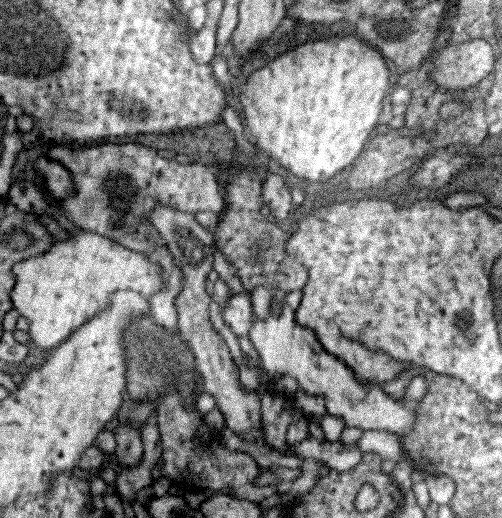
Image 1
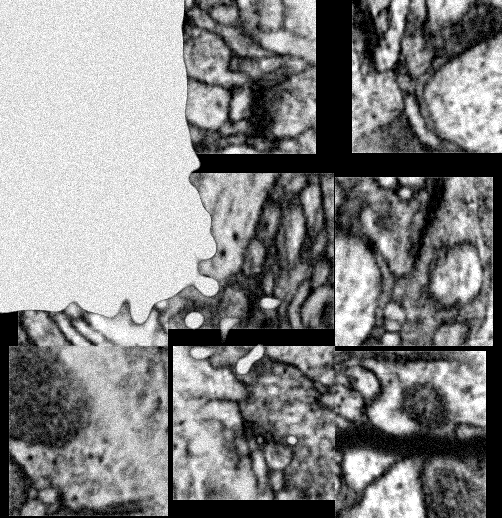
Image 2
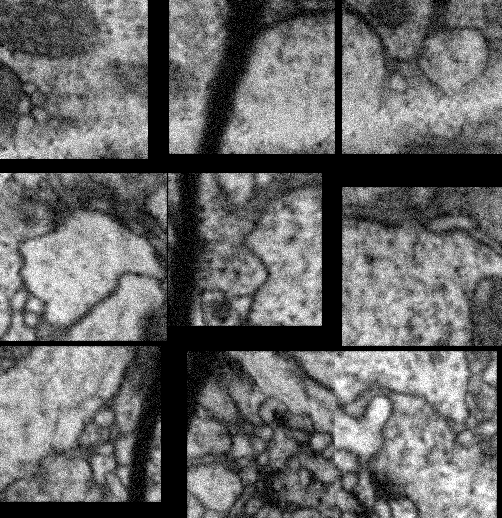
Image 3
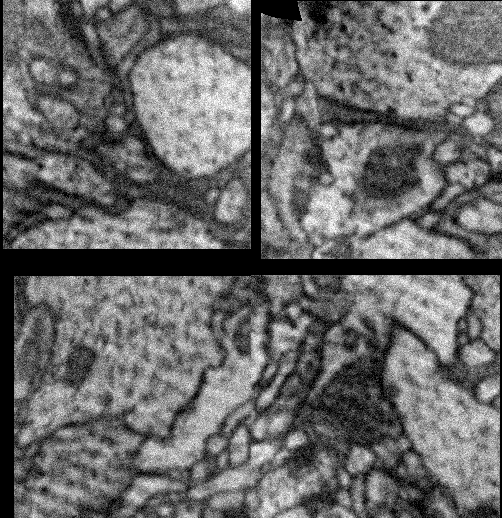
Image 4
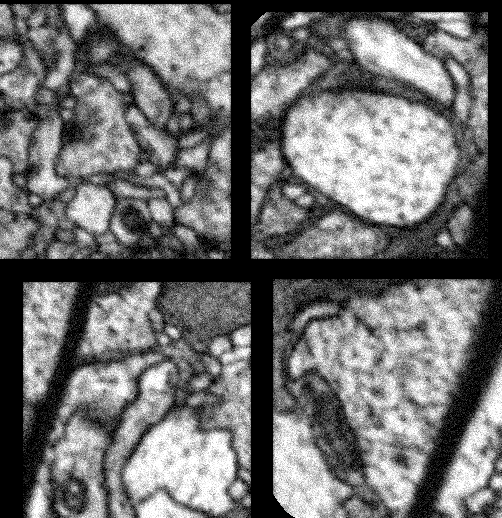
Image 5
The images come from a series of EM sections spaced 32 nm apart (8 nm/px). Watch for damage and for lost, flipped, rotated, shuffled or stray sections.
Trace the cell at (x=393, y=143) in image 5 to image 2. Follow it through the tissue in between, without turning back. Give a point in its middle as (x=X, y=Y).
(x=497, y=101)

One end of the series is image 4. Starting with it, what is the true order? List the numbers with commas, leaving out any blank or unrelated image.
4, 2, 1, 3, 5

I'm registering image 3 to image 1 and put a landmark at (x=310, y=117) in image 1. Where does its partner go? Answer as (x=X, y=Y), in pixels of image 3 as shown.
(x=305, y=94)

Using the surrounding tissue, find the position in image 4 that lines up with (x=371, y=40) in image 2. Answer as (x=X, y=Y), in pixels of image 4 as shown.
(x=314, y=6)

